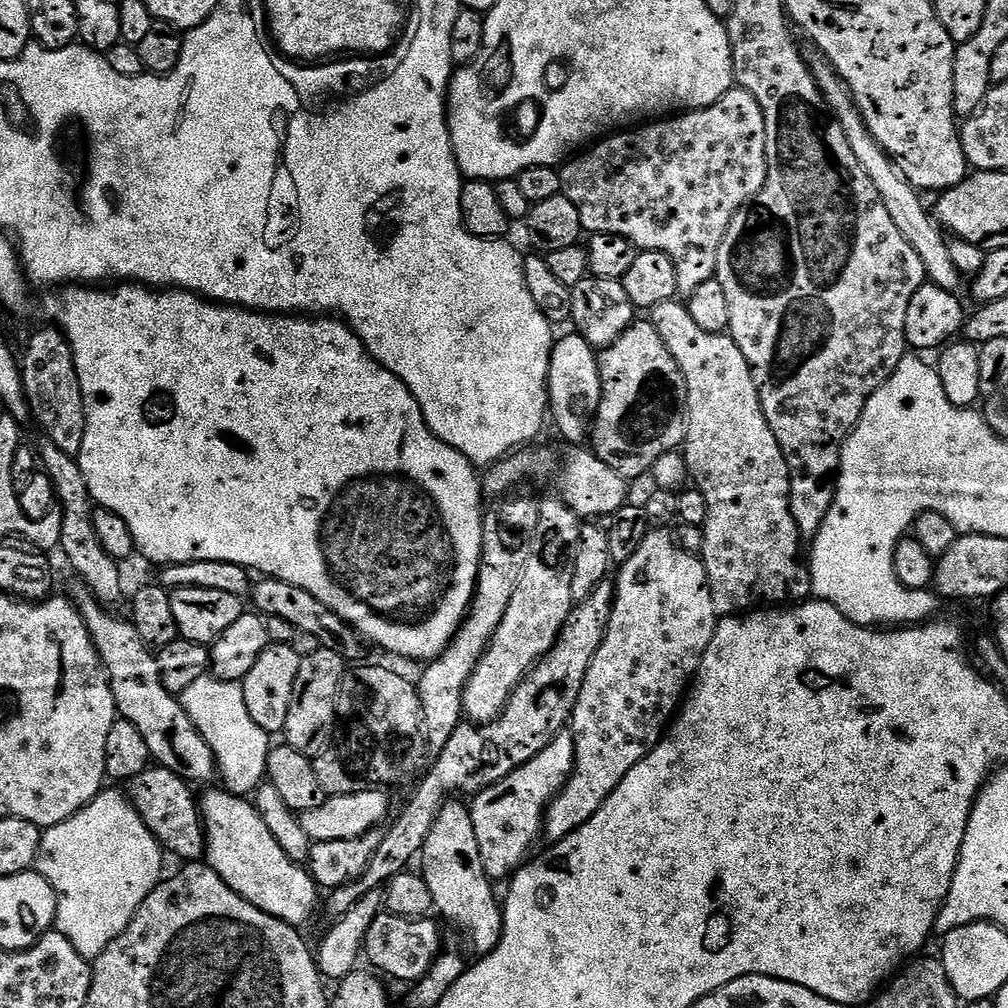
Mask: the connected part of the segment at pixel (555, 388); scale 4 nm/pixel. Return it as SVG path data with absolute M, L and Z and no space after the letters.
M569 333L562 339L559 337L553 343L551 360L548 363L548 404L551 421L554 420L559 432L570 442L569 445L578 446L587 439L601 402L601 376L595 348L579 333Z

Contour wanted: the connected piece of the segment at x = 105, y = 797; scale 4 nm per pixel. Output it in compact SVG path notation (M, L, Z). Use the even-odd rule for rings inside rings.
M102 790L80 812L61 824L47 829L40 838L40 853L36 856L35 871L40 873L56 895L55 931L61 932L82 954L85 960L92 962L96 957L130 926L138 906L159 886L164 872L166 853L160 843L150 834L146 822L134 810L132 801L123 791L108 792Z

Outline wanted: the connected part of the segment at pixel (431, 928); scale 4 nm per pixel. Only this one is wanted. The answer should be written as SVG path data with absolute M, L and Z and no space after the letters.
M384 910L374 918L374 922L370 922L370 930L366 930L362 956L365 961L369 960L373 964L371 967L377 973L385 977L393 976L396 980L415 982L422 979L436 961L441 947L439 944L440 932L432 918L399 916Z

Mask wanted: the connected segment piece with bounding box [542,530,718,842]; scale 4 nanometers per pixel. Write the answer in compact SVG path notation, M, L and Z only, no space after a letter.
M648 531L646 542L642 542L642 546L638 546L634 558L630 558L630 562L619 565L614 576L614 583L616 597L614 598L608 629L604 635L602 646L598 646L598 654L594 654L594 662L590 662L590 670L586 670L586 682L582 682L582 694L578 694L578 702L572 711L570 727L574 738L574 766L564 789L560 791L559 796L554 797L548 803L548 807L544 810L542 836L545 841L548 839L548 842L566 838L574 830L578 830L578 826L582 826L590 818L594 818L594 814L598 814L602 802L606 802L606 798L610 798L610 794L616 789L618 782L622 782L622 778L626 778L626 774L630 774L630 770L634 770L634 766L638 766L638 762L642 762L642 758L646 758L646 754L650 754L650 750L654 750L660 745L660 741L666 735L666 729L669 727L670 721L677 715L678 709L693 683L702 658L714 638L714 630L718 623L714 602L712 601L712 592L708 588L708 575L704 569L703 559L695 552L682 550L680 545L676 543L675 535L671 531Z

